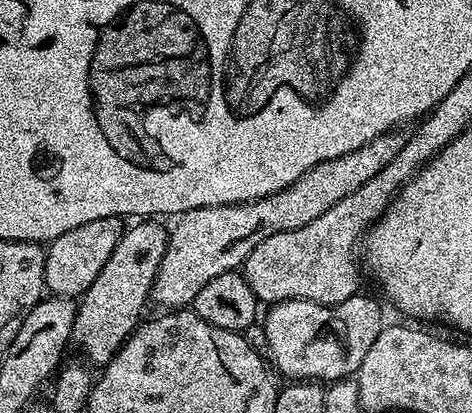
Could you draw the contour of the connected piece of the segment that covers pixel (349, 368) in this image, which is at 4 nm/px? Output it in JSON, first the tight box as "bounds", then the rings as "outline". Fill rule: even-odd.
{"bounds":[262,294,386,382],"outline":[[[357,294],[355,296],[351,296],[350,298],[346,298],[346,302],[334,305],[315,304],[309,300],[283,300],[282,302],[271,305],[271,307],[267,309],[268,313],[266,313],[265,316],[263,313],[262,323],[264,325],[264,329],[266,330],[266,342],[270,342],[268,356],[270,357],[274,368],[274,363],[276,363],[277,369],[275,368],[275,371],[277,373],[280,371],[282,375],[288,376],[284,378],[287,378],[292,382],[331,382],[333,380],[347,380],[355,377],[357,370],[359,370],[362,366],[362,358],[366,358],[366,353],[370,351],[370,346],[374,346],[374,338],[378,338],[378,334],[382,329],[384,329],[384,327],[386,327],[386,319],[384,320],[383,314],[380,313],[381,301],[379,299],[377,299],[378,301],[371,300],[370,297],[364,295],[365,294]]]}

